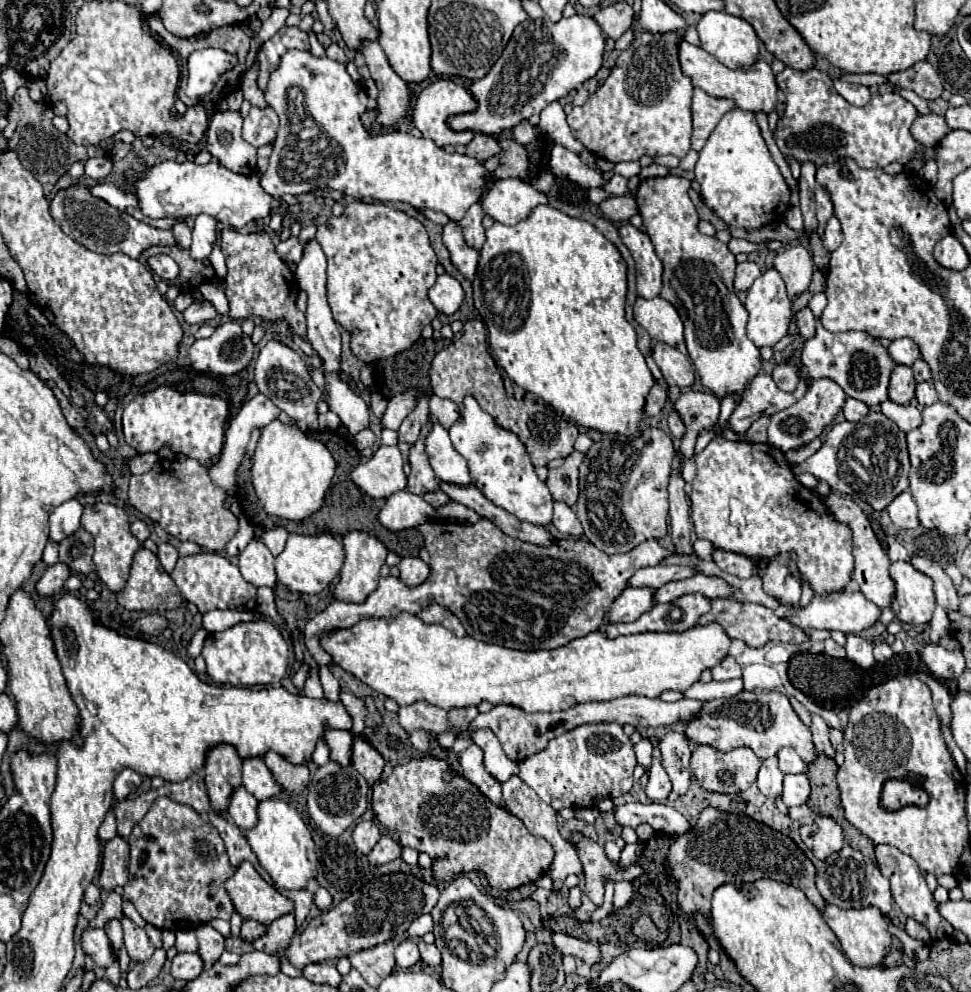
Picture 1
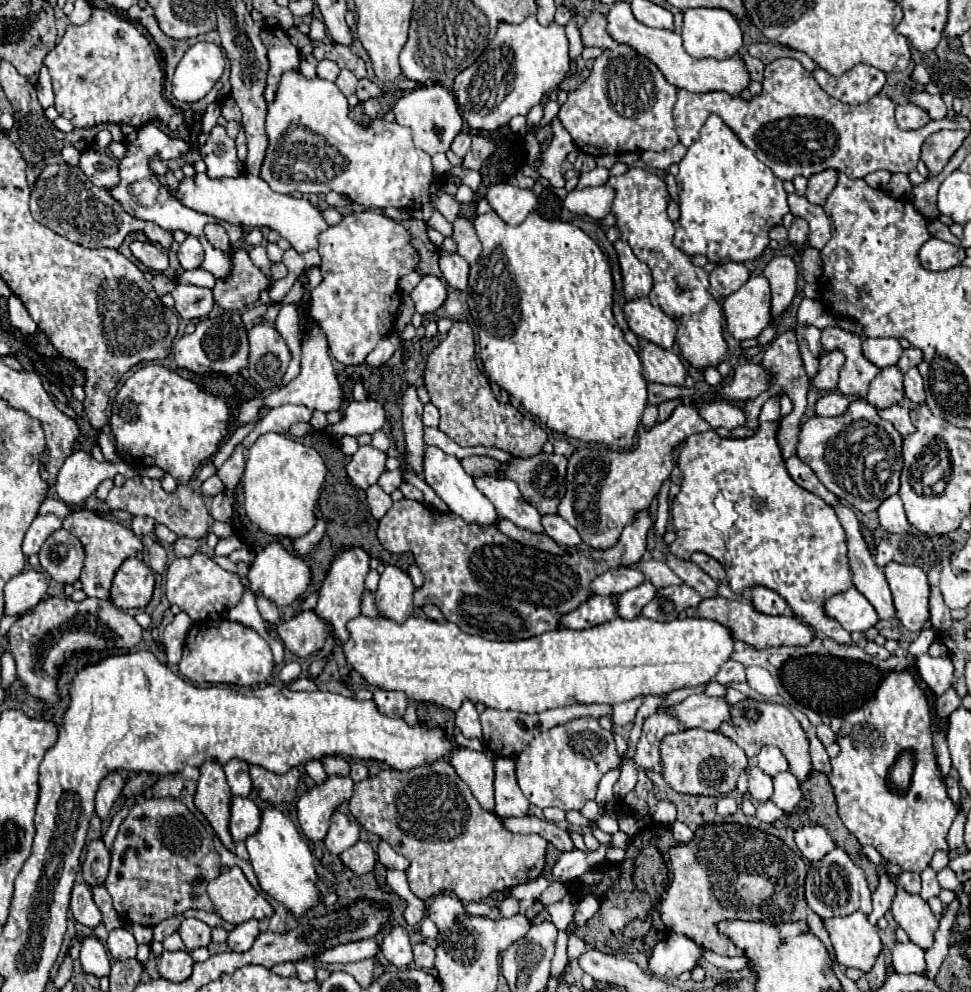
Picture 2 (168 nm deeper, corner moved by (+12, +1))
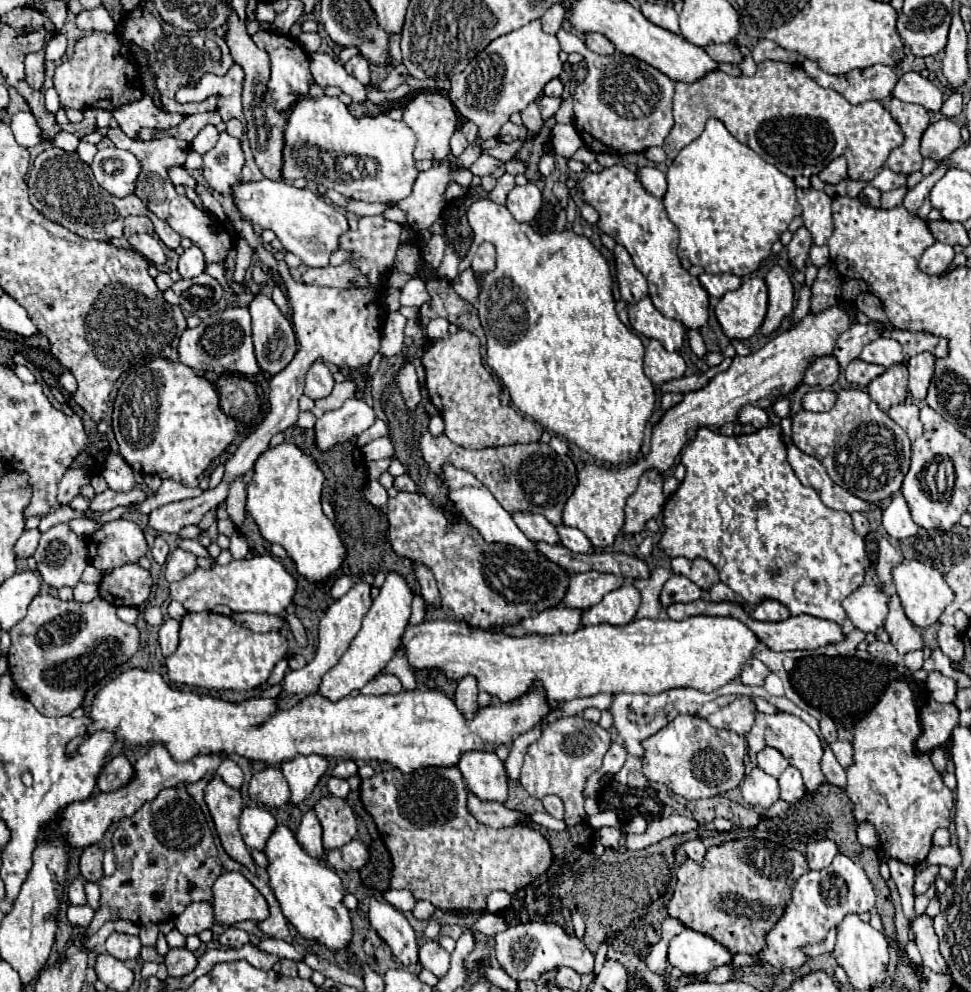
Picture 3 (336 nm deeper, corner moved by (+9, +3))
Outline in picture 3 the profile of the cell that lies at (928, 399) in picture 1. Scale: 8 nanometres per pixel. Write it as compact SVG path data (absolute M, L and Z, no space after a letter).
M919 353L915 357L911 357L911 361L907 363L909 369L909 391L915 399L925 399L927 395L927 387L933 375L933 365L935 365L935 357L931 353Z

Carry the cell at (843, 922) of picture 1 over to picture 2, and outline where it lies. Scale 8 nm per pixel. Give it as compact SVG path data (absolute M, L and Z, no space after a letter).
M862 911L848 917L834 917L824 921L830 941L836 951L836 959L842 967L852 967L868 973L880 951L882 943L878 937L878 927L870 925Z

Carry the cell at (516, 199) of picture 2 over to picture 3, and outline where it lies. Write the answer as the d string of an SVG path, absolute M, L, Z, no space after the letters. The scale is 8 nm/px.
M527 183L525 187L515 185L507 195L507 209L519 223L529 223L541 209L541 203L541 191L533 183Z

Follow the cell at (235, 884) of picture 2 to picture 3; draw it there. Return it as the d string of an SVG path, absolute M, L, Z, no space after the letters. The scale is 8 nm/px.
M225 871L213 883L213 909L215 921L231 927L239 921L265 921L269 907L265 897L239 873Z

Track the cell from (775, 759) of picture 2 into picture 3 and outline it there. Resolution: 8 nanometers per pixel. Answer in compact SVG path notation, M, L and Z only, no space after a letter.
M765 747L763 751L759 751L757 753L757 763L759 763L759 767L765 773L769 773L773 777L779 777L787 769L787 765L789 765L787 759L773 747Z

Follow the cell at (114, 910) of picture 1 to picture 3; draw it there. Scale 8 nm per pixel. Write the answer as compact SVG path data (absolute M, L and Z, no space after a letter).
M87 883L85 885L85 893L87 893L87 905L96 910L101 903L101 891L97 883Z

